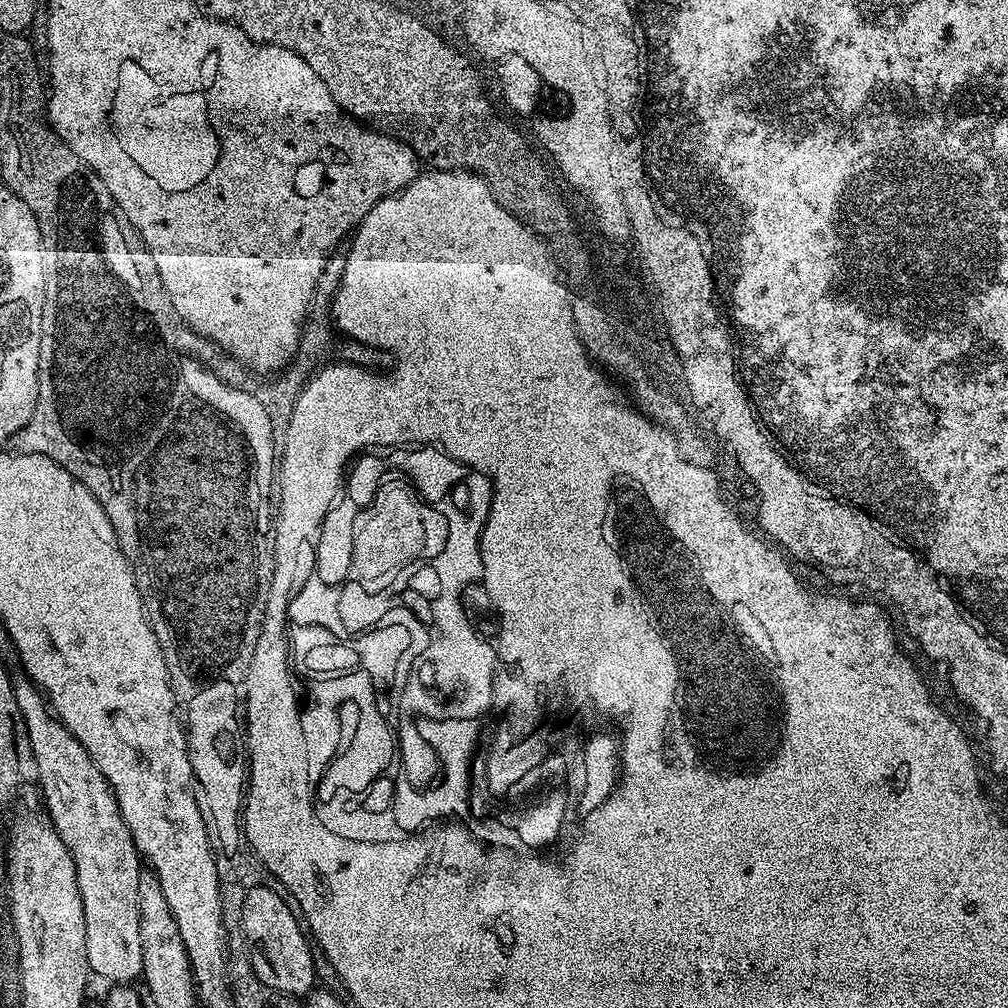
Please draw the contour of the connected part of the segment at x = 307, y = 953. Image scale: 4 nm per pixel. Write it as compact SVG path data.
M250 888L240 908L240 926L243 939L249 940L250 967L255 979L259 983L261 980L265 989L273 988L287 996L304 998L313 991L316 964L312 961L313 945L304 941L305 929L295 915L293 905L276 888Z

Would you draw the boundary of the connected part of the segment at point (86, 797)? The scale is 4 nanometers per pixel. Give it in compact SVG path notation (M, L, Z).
M20 674L13 679L12 689L14 702L18 702L18 710L22 710L22 718L26 722L26 734L36 763L36 780L44 791L43 807L74 858L74 870L78 874L78 894L82 894L82 914L86 914L88 967L95 975L97 972L102 979L108 980L107 982L127 984L139 981L144 971L142 934L138 918L138 878L142 871L140 851L132 840L130 830L118 810L116 796L102 770L98 770L82 742L78 742L78 738L74 738L74 734L70 734L70 730L66 730L64 723L52 713L36 683Z

